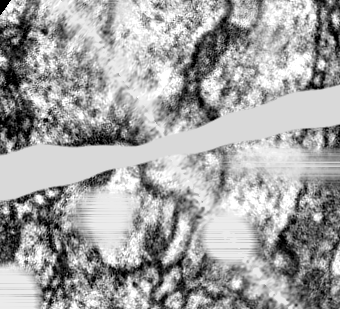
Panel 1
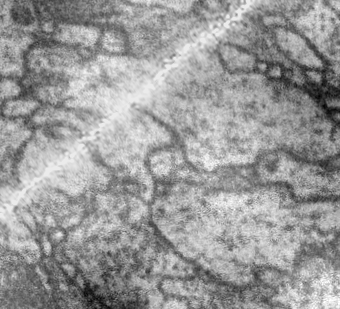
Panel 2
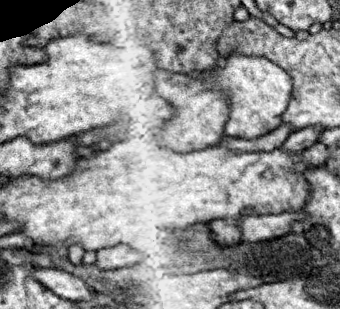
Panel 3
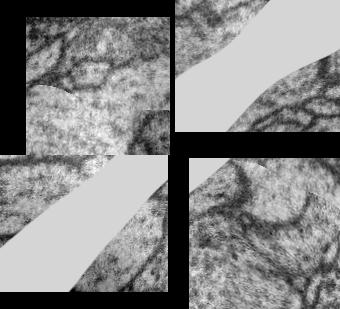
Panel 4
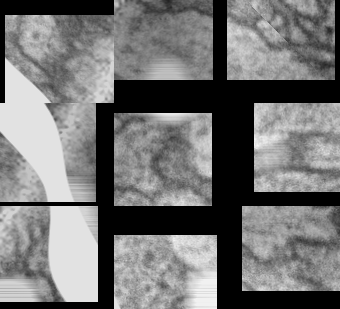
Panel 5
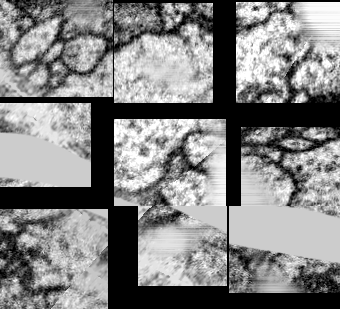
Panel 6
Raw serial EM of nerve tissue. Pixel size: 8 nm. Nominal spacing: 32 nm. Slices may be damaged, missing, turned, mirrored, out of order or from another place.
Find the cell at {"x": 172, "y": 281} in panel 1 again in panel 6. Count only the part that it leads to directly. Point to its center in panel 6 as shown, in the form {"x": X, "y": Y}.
{"x": 293, "y": 142}

